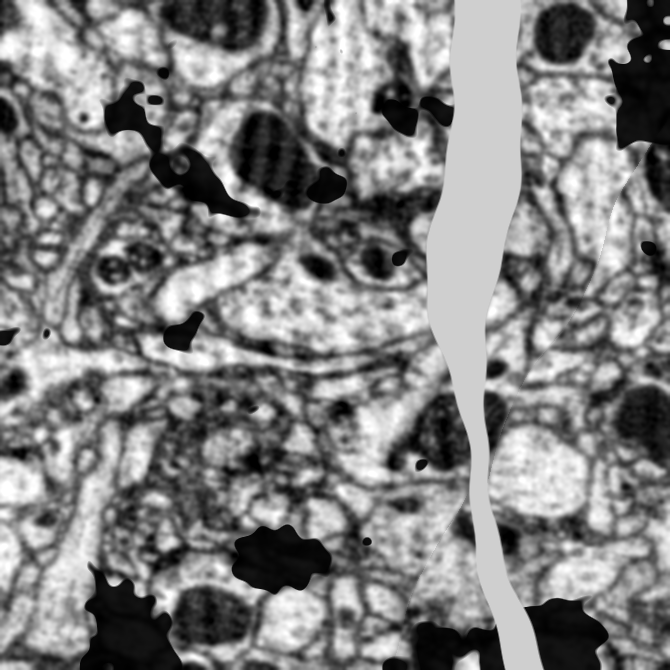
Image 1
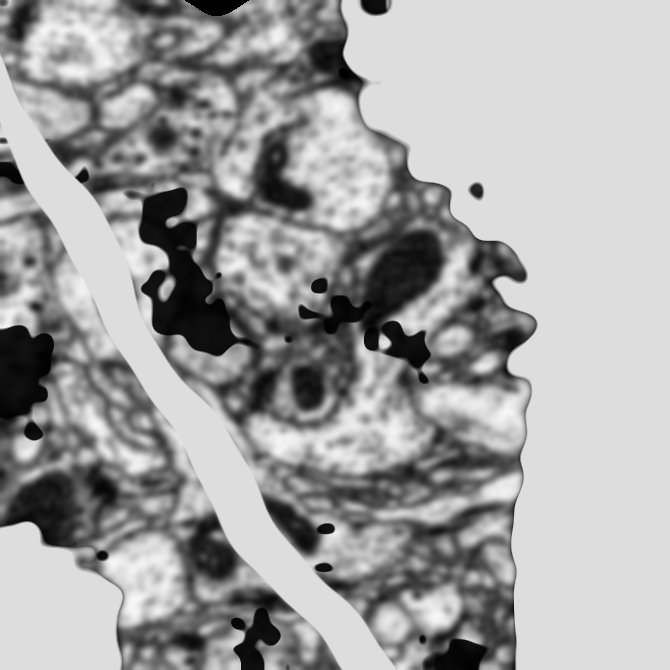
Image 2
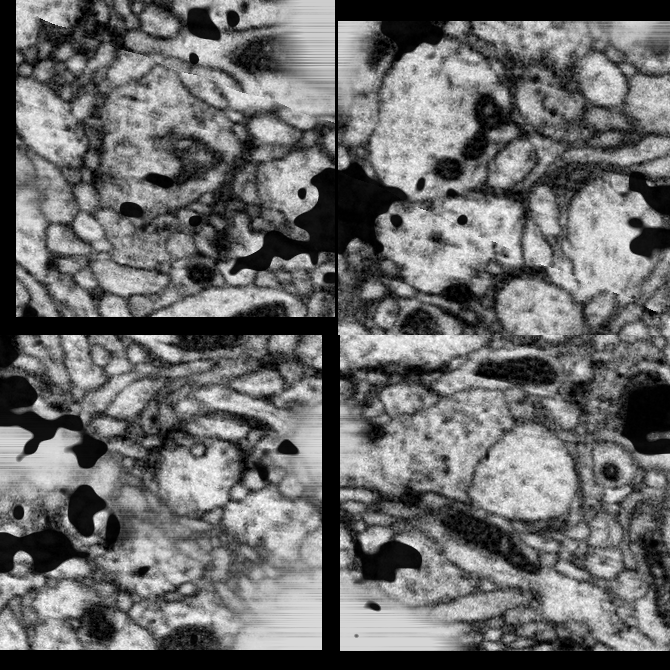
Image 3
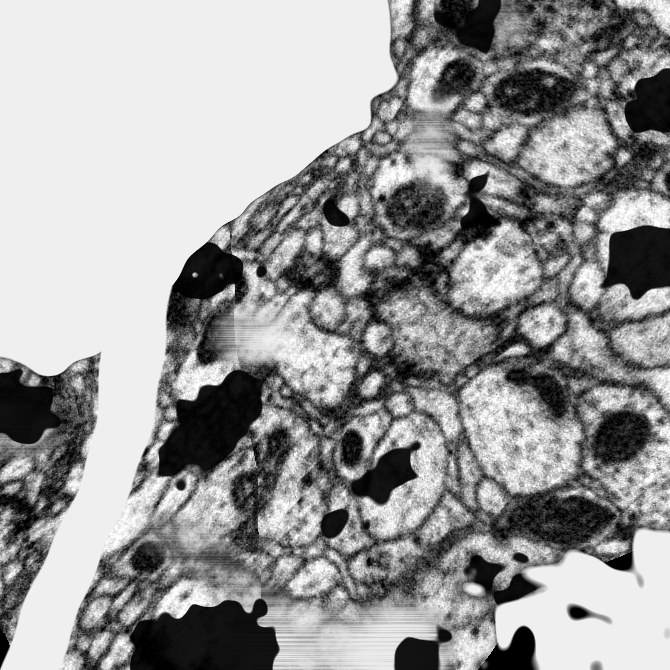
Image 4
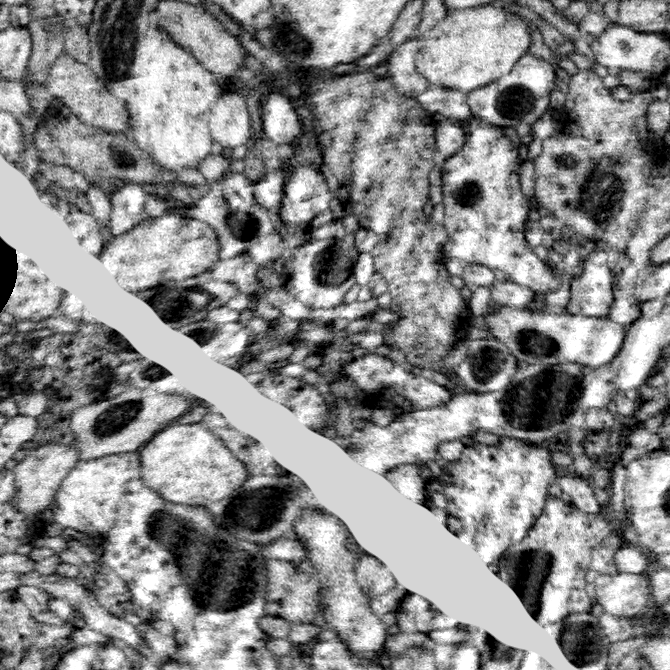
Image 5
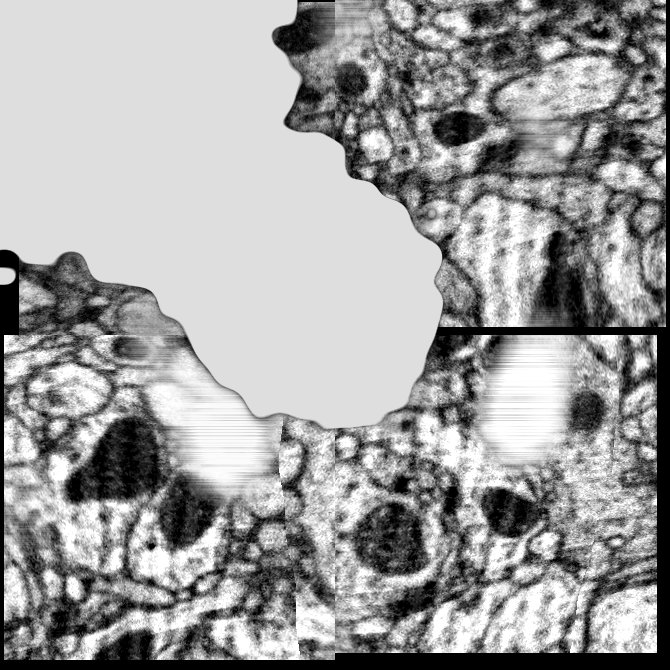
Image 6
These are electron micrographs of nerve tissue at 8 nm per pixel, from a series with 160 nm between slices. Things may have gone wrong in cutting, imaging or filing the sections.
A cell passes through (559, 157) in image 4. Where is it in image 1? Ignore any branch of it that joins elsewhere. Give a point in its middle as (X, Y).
(519, 229)

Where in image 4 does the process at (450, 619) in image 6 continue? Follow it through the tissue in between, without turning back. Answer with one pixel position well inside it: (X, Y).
(352, 451)

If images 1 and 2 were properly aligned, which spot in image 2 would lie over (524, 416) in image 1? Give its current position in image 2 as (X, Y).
(152, 525)

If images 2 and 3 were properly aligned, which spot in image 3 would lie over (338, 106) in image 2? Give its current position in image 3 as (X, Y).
(425, 74)

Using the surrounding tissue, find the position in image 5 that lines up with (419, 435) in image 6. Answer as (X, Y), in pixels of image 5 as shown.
(574, 290)

